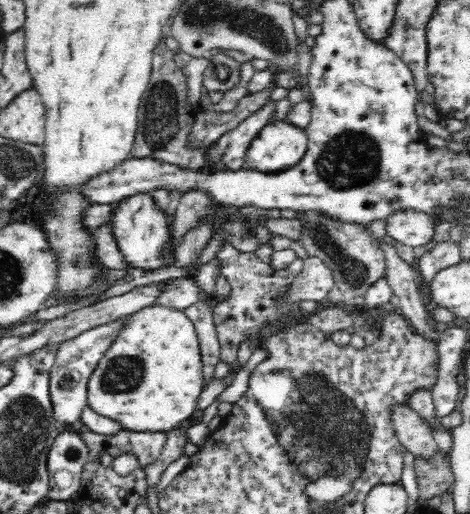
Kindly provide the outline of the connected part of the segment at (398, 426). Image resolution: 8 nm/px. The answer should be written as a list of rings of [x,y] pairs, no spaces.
[[[406,401],[390,406],[389,419],[396,438],[415,456],[430,456],[437,448],[429,425]]]

